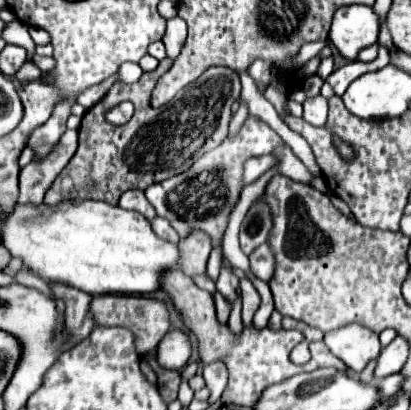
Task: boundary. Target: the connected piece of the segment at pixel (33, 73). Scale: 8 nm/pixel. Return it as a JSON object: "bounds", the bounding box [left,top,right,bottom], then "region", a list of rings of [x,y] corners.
{"bounds":[16,62,40,82],"region":[[[26,62],[20,70],[18,70],[18,74],[16,74],[16,78],[20,80],[20,82],[24,82],[24,80],[38,80],[40,78],[40,68],[34,64],[34,62]]]}

